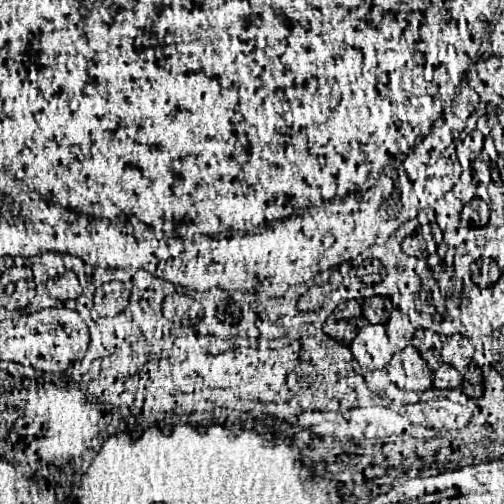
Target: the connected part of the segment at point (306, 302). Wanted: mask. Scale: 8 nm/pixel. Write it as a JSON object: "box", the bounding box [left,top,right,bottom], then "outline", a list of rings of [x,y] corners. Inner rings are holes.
{"box":[298,285,324,311],"outline":[[[314,285],[314,287],[306,289],[306,293],[298,299],[298,309],[314,311],[314,309],[318,309],[322,305],[322,301],[324,301],[324,291],[322,291],[322,287]]]}

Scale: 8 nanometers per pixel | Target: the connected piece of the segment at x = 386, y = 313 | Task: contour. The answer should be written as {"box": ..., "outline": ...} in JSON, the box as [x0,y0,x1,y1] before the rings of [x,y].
{"box":[364,295,394,325],"outline":[[[372,295],[364,301],[364,315],[370,323],[386,325],[386,319],[390,317],[392,309],[394,309],[392,299],[384,297],[384,295]]]}

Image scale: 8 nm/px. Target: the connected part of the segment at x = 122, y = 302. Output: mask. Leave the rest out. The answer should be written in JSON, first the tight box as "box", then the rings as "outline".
{"box":[92,281,130,317],"outline":[[[120,281],[100,283],[92,295],[94,311],[102,317],[118,315],[120,311],[124,311],[128,307],[128,299],[130,299],[130,291]]]}

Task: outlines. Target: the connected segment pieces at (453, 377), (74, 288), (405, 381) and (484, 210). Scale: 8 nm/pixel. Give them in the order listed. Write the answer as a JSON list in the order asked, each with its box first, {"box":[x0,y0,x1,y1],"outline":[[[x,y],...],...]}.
[{"box":[434,361,460,387],"outline":[[[442,361],[434,371],[434,387],[458,387],[458,383],[460,383],[458,369]]]},{"box":[46,271,80,301],"outline":[[[64,271],[58,275],[48,277],[46,281],[46,293],[58,301],[74,299],[80,293],[80,285],[76,281],[76,275],[72,271]]]},{"box":[386,345,432,393],"outline":[[[406,345],[404,349],[396,351],[386,365],[386,371],[400,389],[420,393],[432,387],[432,371],[414,345]]]},{"box":[462,199,490,225],"outline":[[[470,199],[462,207],[462,219],[472,225],[486,225],[490,217],[490,205],[486,199]]]}]

